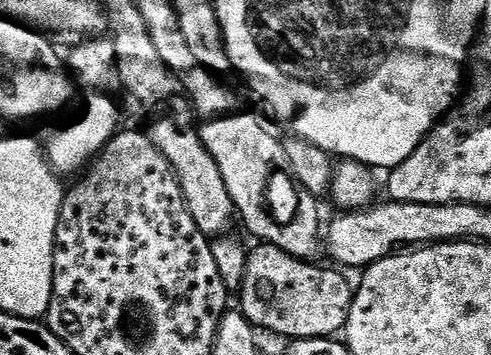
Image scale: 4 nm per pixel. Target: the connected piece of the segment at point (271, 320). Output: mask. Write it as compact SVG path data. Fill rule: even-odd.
M257 243L254 246L254 249L248 250L247 275L239 290L239 296L241 296L239 312L258 330L266 329L269 333L278 333L281 337L289 337L288 339L336 338L347 323L355 292L354 286L352 284L349 286L348 279L341 274L344 272L337 267L324 269L323 266L317 265L321 263L300 261L298 257L292 257L287 251L274 245Z

